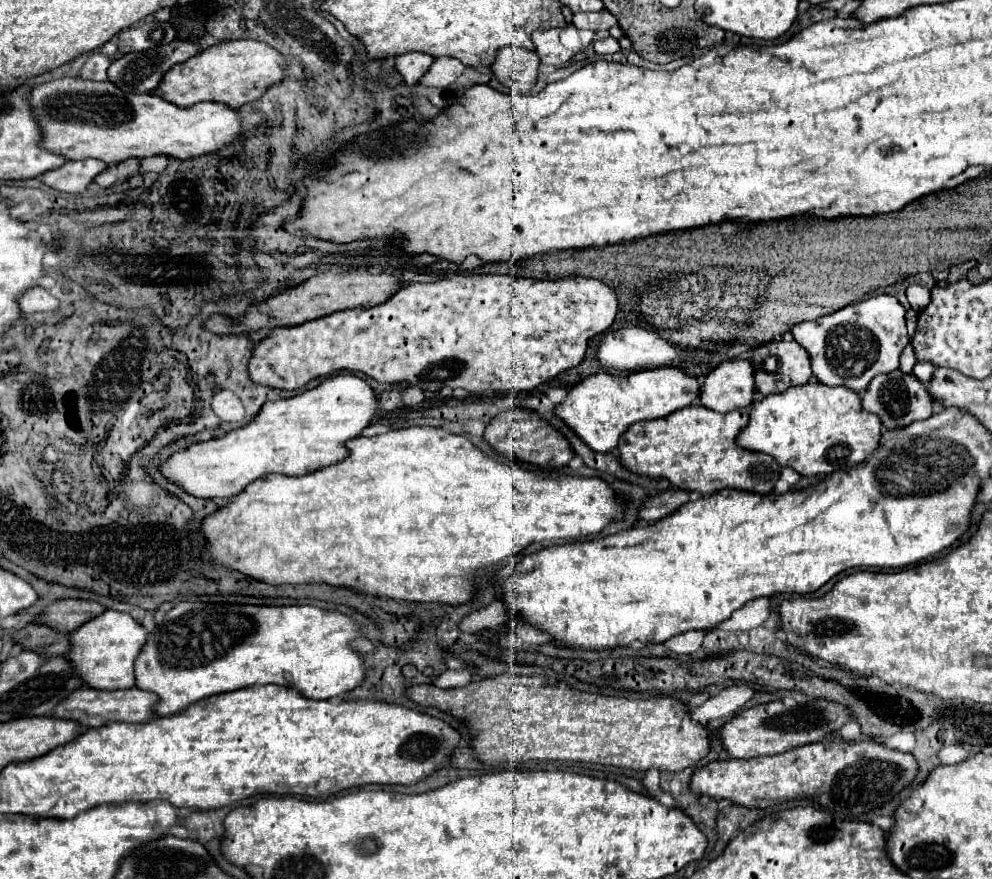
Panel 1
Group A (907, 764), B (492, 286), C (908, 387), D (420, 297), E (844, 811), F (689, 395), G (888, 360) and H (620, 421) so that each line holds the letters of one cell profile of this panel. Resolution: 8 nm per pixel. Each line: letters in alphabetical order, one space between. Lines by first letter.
A E
B D
C
F H
G

